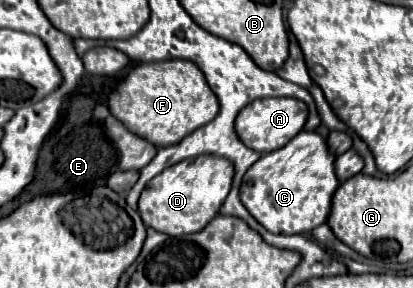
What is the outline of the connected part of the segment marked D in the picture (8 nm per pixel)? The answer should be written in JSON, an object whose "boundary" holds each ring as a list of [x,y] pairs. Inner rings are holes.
{"boundary":[[[210,154],[178,162],[148,182],[138,198],[140,218],[148,228],[168,236],[194,234],[218,214],[222,202],[230,192],[232,176],[234,166],[228,160]]]}

